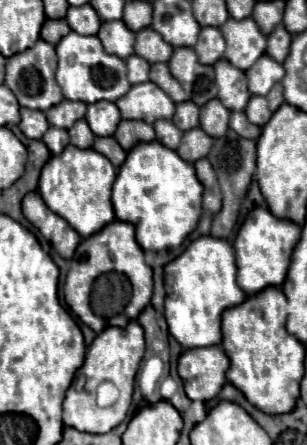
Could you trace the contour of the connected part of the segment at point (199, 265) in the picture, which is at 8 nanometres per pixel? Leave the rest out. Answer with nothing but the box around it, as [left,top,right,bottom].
[164,236,244,348]

